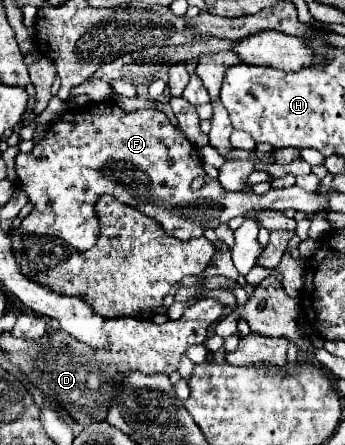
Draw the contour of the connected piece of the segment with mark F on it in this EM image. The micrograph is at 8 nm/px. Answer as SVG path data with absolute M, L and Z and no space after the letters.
M114 101L68 109L60 117L60 121L48 129L46 137L34 145L30 153L16 155L16 175L20 189L26 191L28 201L34 205L32 213L22 221L20 233L60 237L78 251L88 251L90 247L96 245L96 239L100 235L100 223L94 209L94 201L98 201L102 195L112 195L116 197L116 201L124 205L138 207L142 215L148 215L152 221L160 223L166 235L184 241L196 239L204 235L206 229L216 229L220 223L228 223L232 217L246 215L250 211L294 209L306 215L328 211L328 201L324 199L324 195L318 195L316 191L308 193L296 185L288 189L270 189L266 195L260 197L248 191L230 193L222 189L216 179L206 177L206 183L200 189L192 189L192 181L204 175L196 147L190 145L190 141L168 121L168 117L162 111L154 109L124 111Z

